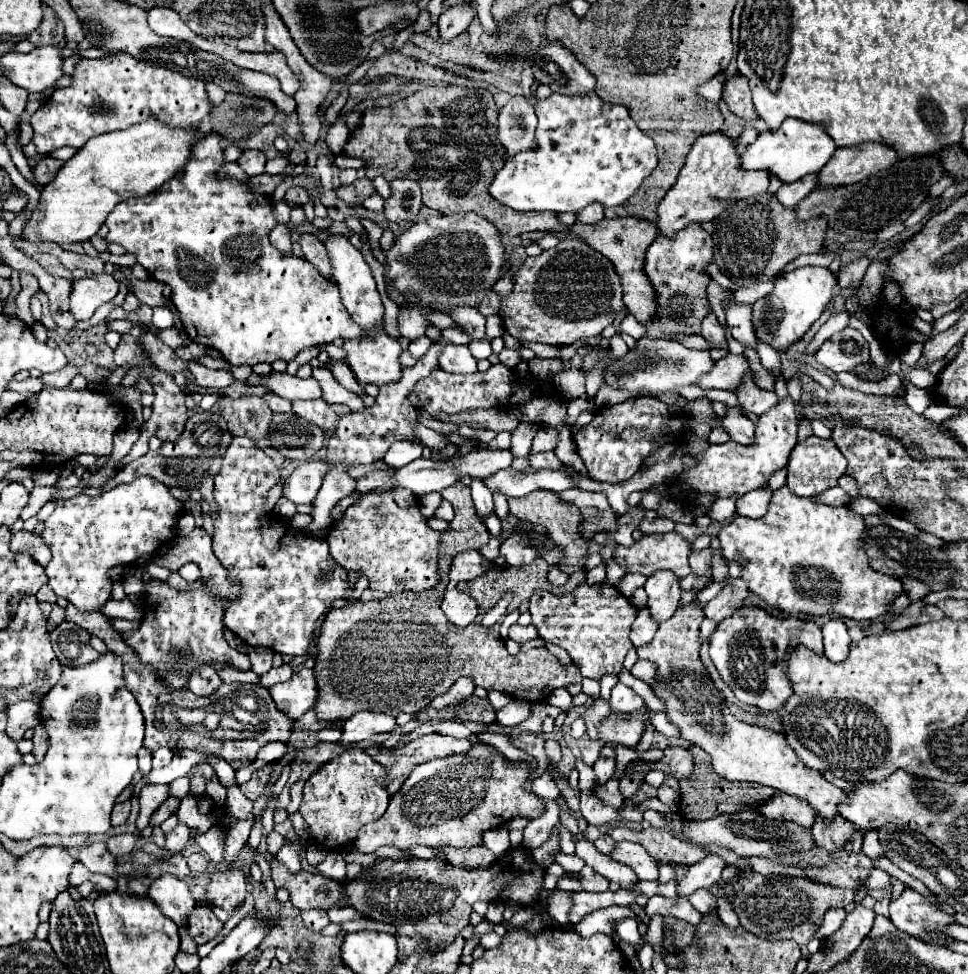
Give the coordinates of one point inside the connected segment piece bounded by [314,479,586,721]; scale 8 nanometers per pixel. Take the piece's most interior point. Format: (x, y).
(393, 655)

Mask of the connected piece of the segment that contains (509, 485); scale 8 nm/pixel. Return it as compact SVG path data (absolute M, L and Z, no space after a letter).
M564 465L562 469L524 469L516 471L512 467L498 471L496 475L484 479L490 491L502 491L506 497L522 497L526 493L532 493L536 489L548 489L548 491L568 491L578 487L578 483L572 479L574 467Z

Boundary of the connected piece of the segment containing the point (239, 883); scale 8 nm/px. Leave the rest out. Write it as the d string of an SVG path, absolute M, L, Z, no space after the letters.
M228 865L224 869L216 869L206 887L206 899L222 909L234 909L244 901L248 889L248 881L242 869Z

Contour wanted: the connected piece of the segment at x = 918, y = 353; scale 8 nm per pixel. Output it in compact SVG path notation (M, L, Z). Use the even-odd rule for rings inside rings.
M910 343L906 347L906 365L914 367L914 363L918 363L918 359L922 359L922 343Z

